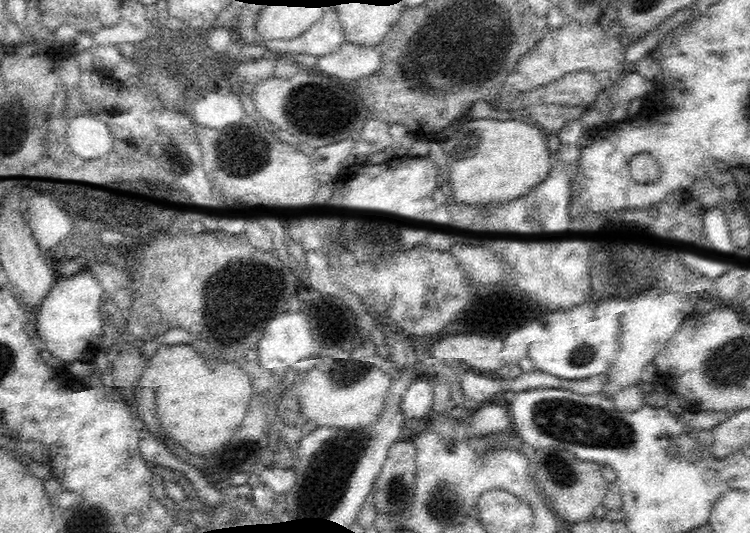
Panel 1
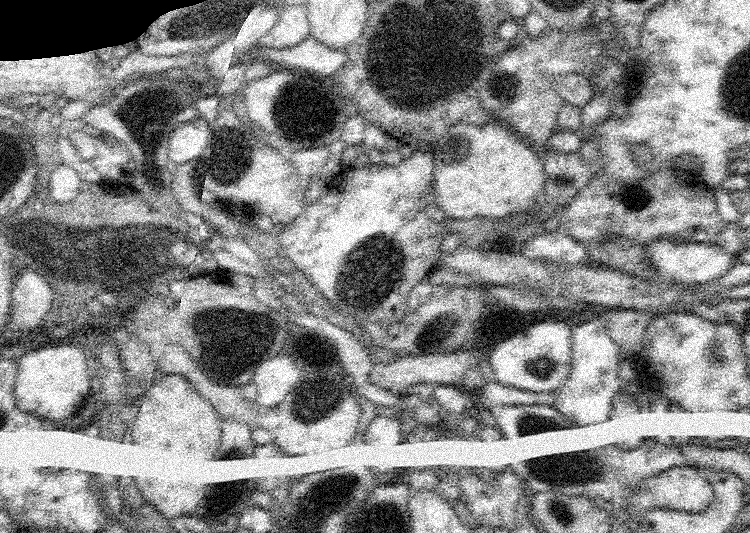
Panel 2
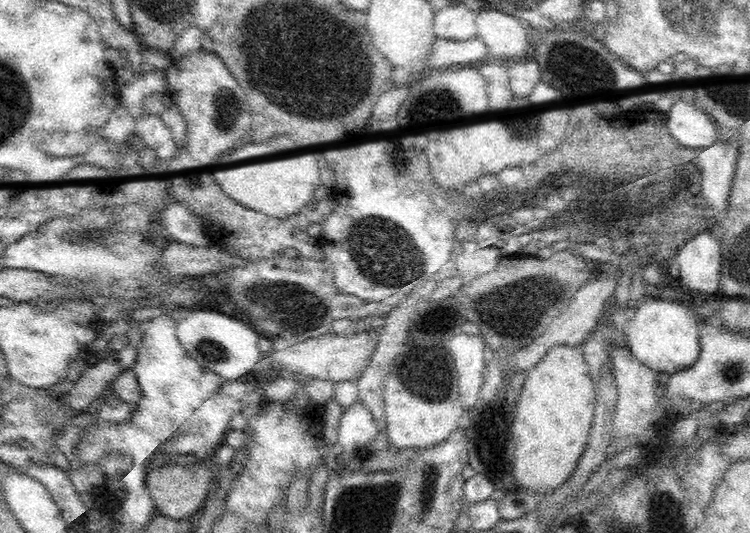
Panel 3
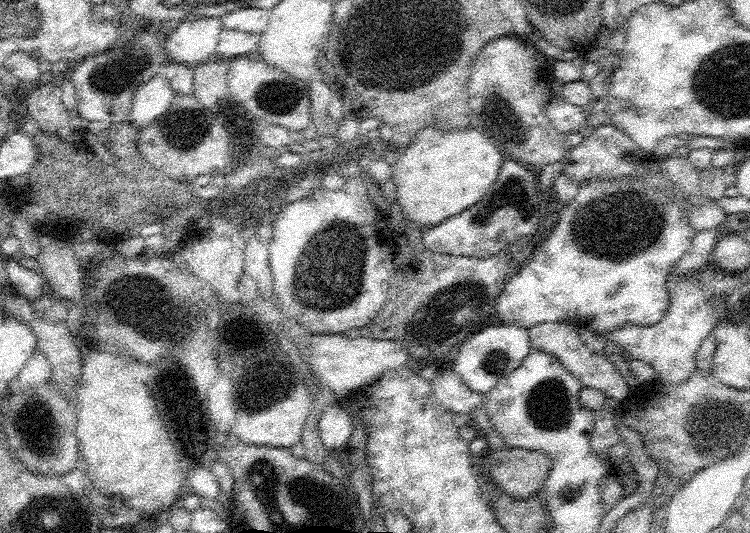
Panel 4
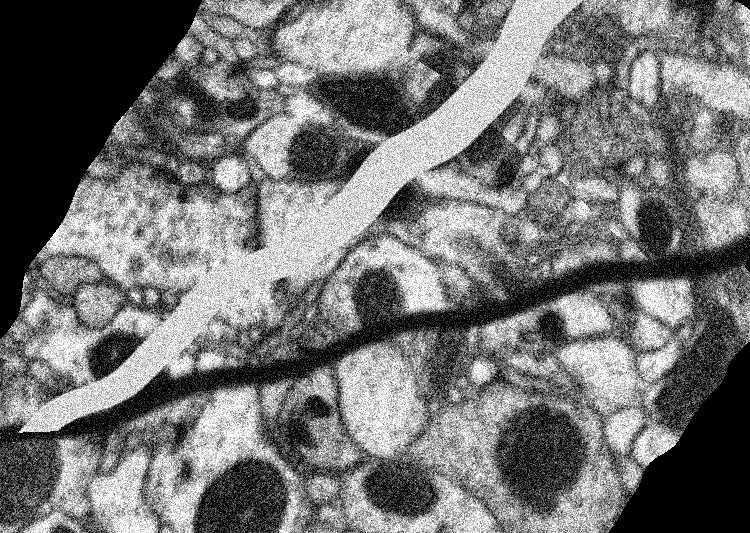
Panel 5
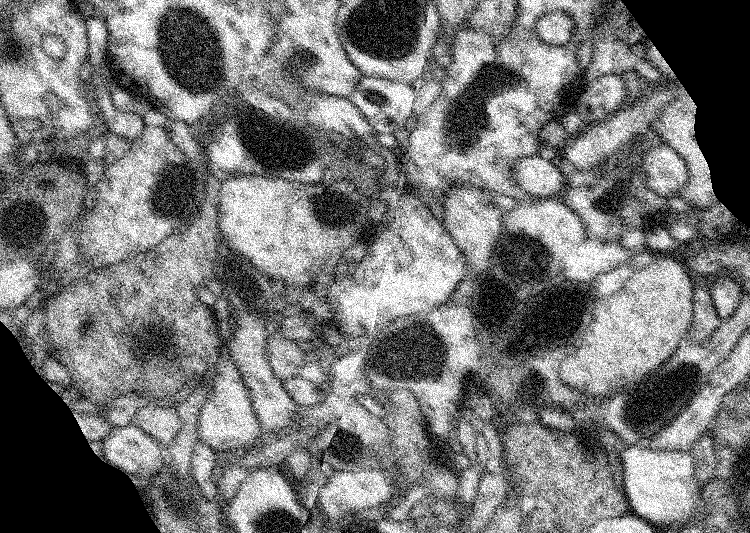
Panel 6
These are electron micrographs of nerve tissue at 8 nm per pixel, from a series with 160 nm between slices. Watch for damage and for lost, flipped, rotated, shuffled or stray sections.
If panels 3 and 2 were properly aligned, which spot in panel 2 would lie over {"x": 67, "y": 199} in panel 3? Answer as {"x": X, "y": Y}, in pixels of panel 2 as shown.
{"x": 672, "y": 210}

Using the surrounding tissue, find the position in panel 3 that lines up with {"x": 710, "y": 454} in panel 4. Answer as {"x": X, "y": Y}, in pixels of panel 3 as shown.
{"x": 23, "y": 464}

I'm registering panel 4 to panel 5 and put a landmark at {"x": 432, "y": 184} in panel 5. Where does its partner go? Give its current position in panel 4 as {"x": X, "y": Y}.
{"x": 196, "y": 316}

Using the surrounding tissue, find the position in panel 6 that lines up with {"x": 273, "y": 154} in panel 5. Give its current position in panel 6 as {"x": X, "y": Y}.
{"x": 529, "y": 214}

